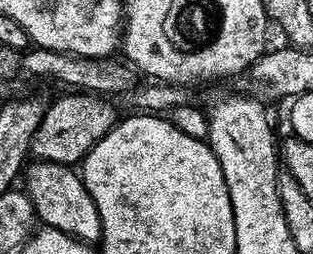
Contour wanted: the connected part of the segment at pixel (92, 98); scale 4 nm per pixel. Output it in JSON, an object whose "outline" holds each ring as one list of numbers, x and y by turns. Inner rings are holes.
{"outline":[[80,90,65,95,69,96,61,96,46,107,43,122,39,122,39,130,35,130,31,152,38,160,77,166,95,144,117,125,119,114,113,109,112,99]]}

